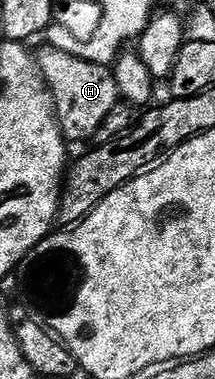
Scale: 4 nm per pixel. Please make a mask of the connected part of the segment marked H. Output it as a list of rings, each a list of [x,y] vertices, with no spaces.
[[[45,44],[43,48],[35,50],[36,62],[56,101],[56,116],[62,133],[72,143],[95,138],[106,115],[110,115],[121,100],[113,70],[106,65],[78,59],[78,55],[70,55],[53,45]]]

